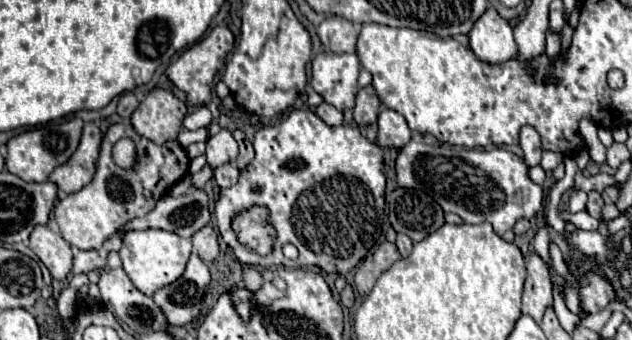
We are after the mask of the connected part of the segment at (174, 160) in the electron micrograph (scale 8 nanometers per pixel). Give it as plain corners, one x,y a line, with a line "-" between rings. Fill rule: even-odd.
114,123
104,133
94,179
88,185
84,185
80,191
70,193
62,201
58,201
58,205
54,209
54,219
60,227
62,237
70,245
74,245
78,249
100,249
102,243
122,223
148,215
156,207
158,199
162,199
166,193
170,193
170,189
186,175
188,175
188,157
184,151
182,151
182,165
180,165
176,153
172,149
168,149
166,145
156,145
156,143
140,137
132,129
132,125
-
124,129
126,129
126,133
124,133
-
124,135
136,143
136,151
140,155
140,159
136,159
132,169
122,169
112,159
112,147

